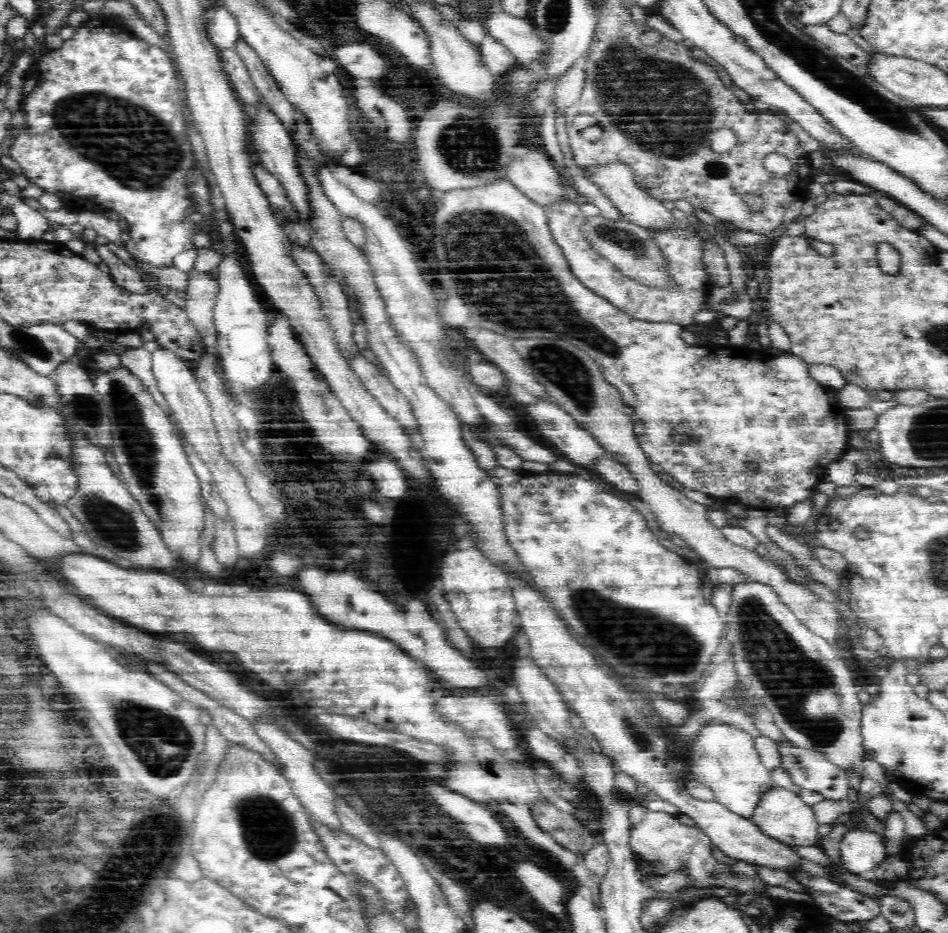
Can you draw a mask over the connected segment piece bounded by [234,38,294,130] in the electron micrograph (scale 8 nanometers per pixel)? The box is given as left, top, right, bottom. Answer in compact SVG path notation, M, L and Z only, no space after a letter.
M242 38L234 47L243 58L251 79L255 83L257 90L261 92L263 99L269 104L271 110L279 116L279 119L286 125L286 128L290 130L292 128L292 122L294 122L293 104L281 91L277 80L268 72L266 65L262 62L258 53L250 48L250 45L247 45Z

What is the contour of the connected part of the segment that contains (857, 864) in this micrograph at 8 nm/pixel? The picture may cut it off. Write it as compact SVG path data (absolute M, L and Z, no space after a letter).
M850 827L840 842L843 867L850 874L858 875L864 870L872 870L887 857L884 835L880 832Z

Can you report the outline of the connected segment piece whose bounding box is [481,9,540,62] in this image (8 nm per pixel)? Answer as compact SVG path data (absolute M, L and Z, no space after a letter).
M507 10L481 15L486 35L502 43L521 62L530 62L539 50L540 41L526 18L514 16Z

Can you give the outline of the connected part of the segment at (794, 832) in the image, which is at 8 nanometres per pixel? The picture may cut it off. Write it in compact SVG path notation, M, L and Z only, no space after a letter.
M774 787L772 793L765 794L750 820L761 829L763 834L781 841L788 847L797 849L802 846L818 847L821 844L822 836L818 834L819 823L813 805L806 803L800 794L784 790L782 787Z

